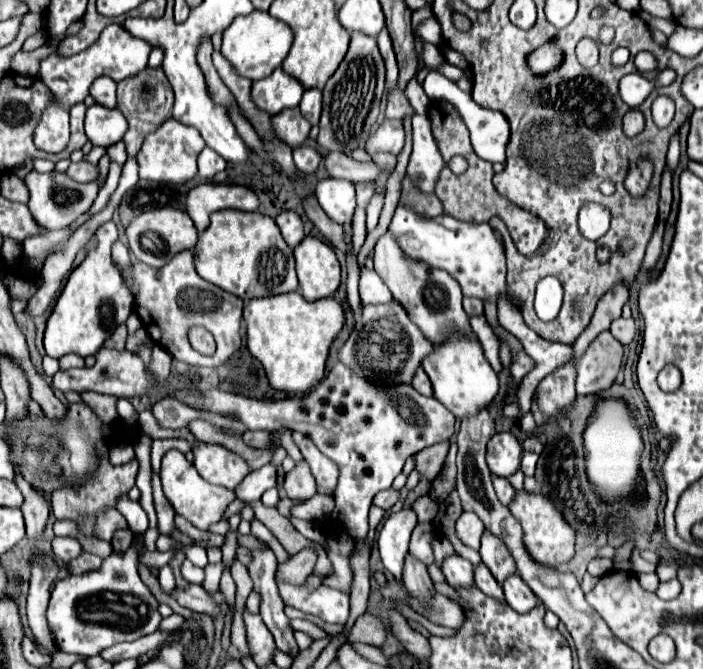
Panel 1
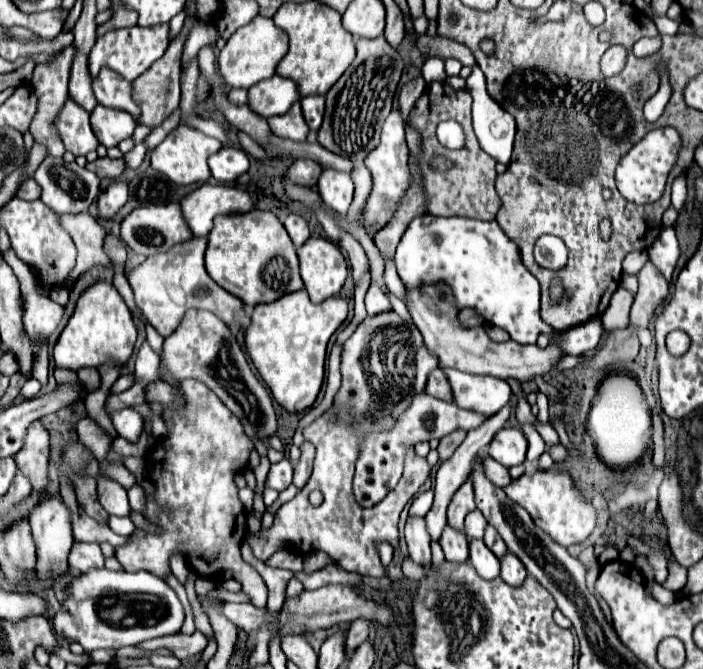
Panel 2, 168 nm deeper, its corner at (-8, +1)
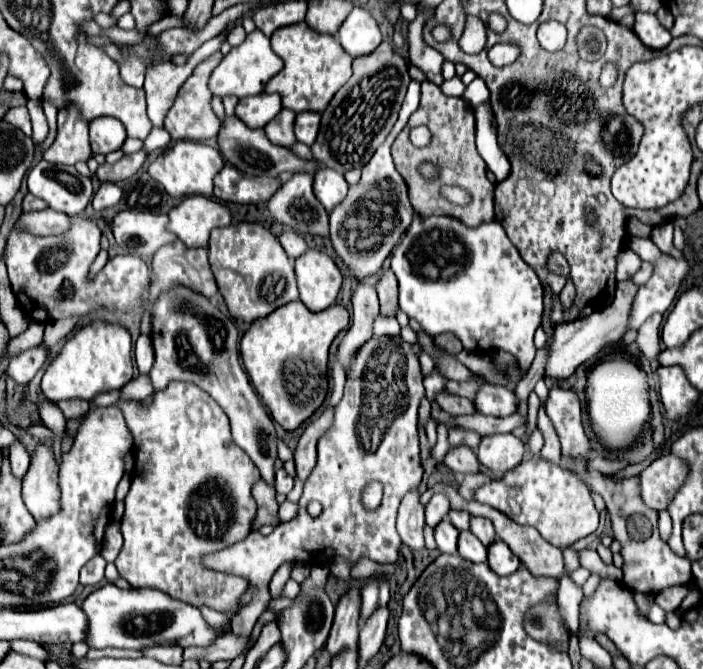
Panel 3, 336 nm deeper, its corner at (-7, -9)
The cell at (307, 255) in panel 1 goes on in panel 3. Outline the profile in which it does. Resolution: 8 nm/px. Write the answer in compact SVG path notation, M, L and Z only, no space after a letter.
M307 250L295 260L295 274L301 302L311 312L321 312L335 302L343 276L325 252Z

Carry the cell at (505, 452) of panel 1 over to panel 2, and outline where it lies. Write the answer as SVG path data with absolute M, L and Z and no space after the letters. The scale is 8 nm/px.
M502 428L490 442L490 456L502 466L510 468L524 462L526 446L528 442L520 428Z

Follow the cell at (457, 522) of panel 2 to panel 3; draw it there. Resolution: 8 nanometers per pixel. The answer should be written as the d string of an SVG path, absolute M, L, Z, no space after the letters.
M485 472L481 474L475 474L475 478L469 478L469 476L463 476L461 478L461 484L459 484L459 496L467 502L473 502L475 500L475 490L479 486L483 486L485 482L489 480L489 476Z

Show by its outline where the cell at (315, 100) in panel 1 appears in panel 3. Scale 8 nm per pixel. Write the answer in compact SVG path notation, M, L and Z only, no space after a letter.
M301 112L301 114L297 114L297 120L295 120L295 136L297 136L297 140L311 146L315 142L315 138L317 138L319 122L321 122L319 112Z

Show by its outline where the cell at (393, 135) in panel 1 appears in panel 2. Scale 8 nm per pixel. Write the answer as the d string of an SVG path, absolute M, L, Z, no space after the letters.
M392 110L390 116L386 118L386 122L384 122L380 144L364 160L366 162L366 168L372 172L372 190L370 190L370 196L368 196L366 206L364 206L362 226L364 228L372 228L374 234L388 224L388 220L396 212L396 206L400 204L402 196L406 194L406 190L410 186L408 156L410 156L410 152L408 152L408 146L406 146L402 114L400 114L400 110Z

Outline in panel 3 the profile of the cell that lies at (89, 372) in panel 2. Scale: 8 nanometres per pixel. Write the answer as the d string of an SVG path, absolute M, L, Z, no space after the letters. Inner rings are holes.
M171 382L163 392L155 392L151 404L145 404L143 400L123 400L119 390L111 390L111 392L103 392L99 396L95 396L93 398L93 406L117 406L117 408L121 408L121 412L123 412L123 416L127 420L127 426L129 426L129 430L131 430L131 434L135 438L135 474L133 474L133 480L131 480L131 490L129 490L129 494L125 498L125 514L123 514L123 520L121 520L121 534L125 538L125 544L123 544L123 548L121 548L121 552L119 552L119 556L115 560L115 566L117 566L121 578L125 578L133 588L157 588L157 590L169 594L171 598L183 600L183 602L193 604L193 606L205 604L205 606L211 606L215 610L235 608L235 604L239 602L241 594L247 590L249 582L243 580L241 576L229 576L227 572L215 572L213 568L207 568L203 564L203 556L207 556L211 552L219 552L219 550L223 550L223 548L227 548L227 546L231 546L235 542L241 542L241 540L245 540L249 536L251 520L253 520L255 510L257 510L257 504L255 504L255 500L251 496L251 486L253 486L253 482L259 480L259 470L255 468L253 460L231 440L231 428L229 428L229 420L227 420L223 408L215 400L211 400L211 396L207 392L203 392L201 388L197 388L195 384L189 384L189 382ZM205 486L215 486L215 490L219 490L223 494L225 506L227 506L225 514L215 514L213 508L211 508L211 512L203 512L203 504L207 504L207 506L211 504L211 502L207 502L205 494L209 494L209 492L203 490Z

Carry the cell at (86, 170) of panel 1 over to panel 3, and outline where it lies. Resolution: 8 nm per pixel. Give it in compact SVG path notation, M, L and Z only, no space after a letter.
M141 150L141 152L135 152L135 154L123 156L115 164L107 164L105 162L103 166L99 166L99 170L95 174L97 174L97 178L101 182L113 182L113 184L117 184L121 180L131 178L141 168L141 164L145 162L145 158L147 158L147 154Z

